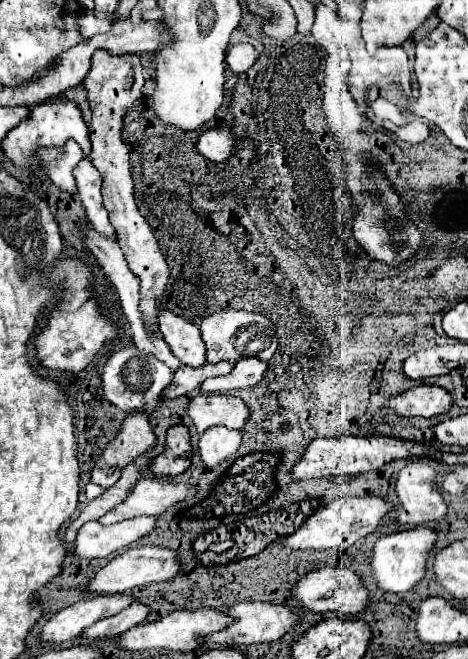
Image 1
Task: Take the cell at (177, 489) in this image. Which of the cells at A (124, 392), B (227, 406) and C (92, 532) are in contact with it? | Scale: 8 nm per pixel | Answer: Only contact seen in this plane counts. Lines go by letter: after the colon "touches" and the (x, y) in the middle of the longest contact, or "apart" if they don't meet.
A: apart
B: apart
C: touches (124, 519)

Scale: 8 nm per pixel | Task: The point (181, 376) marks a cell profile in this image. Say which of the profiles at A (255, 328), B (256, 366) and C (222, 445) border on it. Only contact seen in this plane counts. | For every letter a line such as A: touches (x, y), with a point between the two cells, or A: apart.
A: touches (220, 361)
B: touches (218, 376)
C: apart

